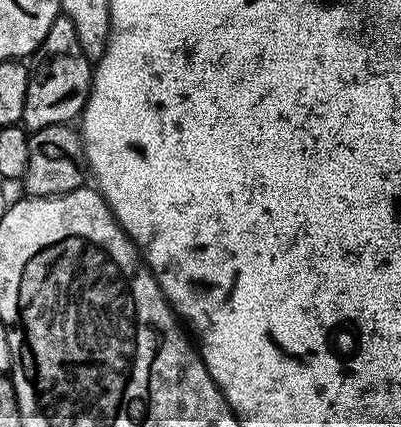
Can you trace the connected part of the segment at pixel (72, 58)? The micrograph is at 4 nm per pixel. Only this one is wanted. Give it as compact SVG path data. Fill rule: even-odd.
M60 17L53 21L45 41L34 53L33 62L27 76L22 126L32 133L47 126L70 124L70 119L74 115L76 118L87 103L86 95L91 91L93 74L92 60L83 56L70 19Z

